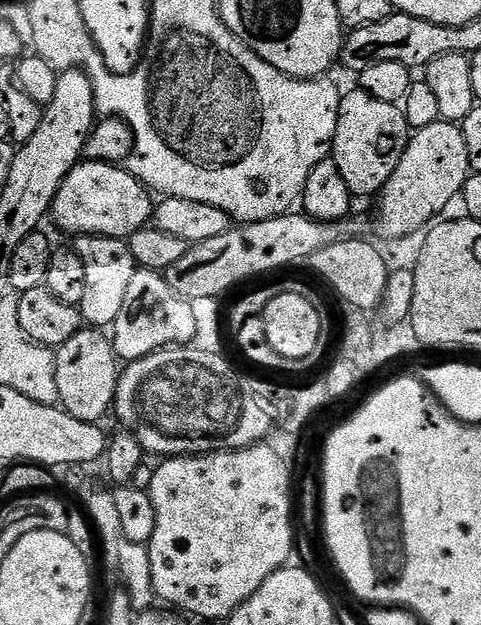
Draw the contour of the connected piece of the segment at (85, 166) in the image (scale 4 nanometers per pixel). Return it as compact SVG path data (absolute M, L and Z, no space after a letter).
M83 159L79 164L74 167L70 173L64 178L64 182L60 186L60 190L56 194L54 199L54 206L52 209L52 220L59 224L66 232L71 232L71 237L77 238L80 236L111 236L117 240L126 240L132 234L136 234L136 230L147 227L151 223L152 217L154 215L154 210L156 207L155 201L152 199L151 193L148 191L145 184L141 184L139 180L134 176L134 173L127 170L125 167L119 166L117 163L106 163L103 160L90 160Z

